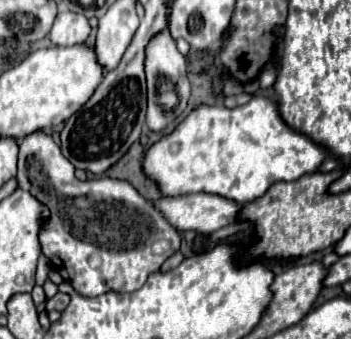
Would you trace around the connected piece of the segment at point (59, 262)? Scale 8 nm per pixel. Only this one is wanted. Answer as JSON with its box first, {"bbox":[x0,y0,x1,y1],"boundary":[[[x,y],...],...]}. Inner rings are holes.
{"bbox":[17,131,179,297],"boundary":[[[43,131],[27,135],[19,145],[17,185],[49,209],[49,217],[41,221],[41,251],[51,261],[51,267],[83,297],[99,297],[107,291],[135,291],[179,249],[179,233],[151,201],[121,179],[99,177],[85,183],[79,181],[75,167],[61,155],[51,135]],[[157,239],[169,239],[171,251],[153,255],[151,243]]]}

